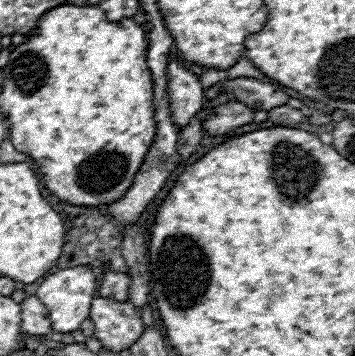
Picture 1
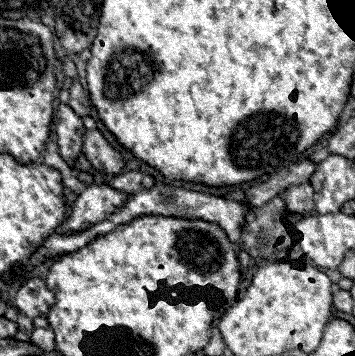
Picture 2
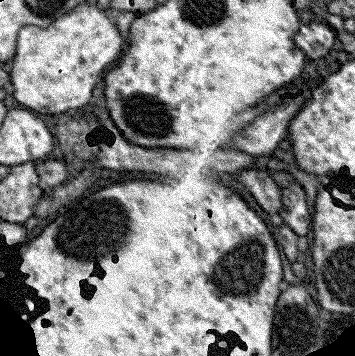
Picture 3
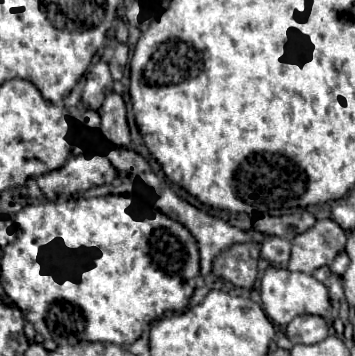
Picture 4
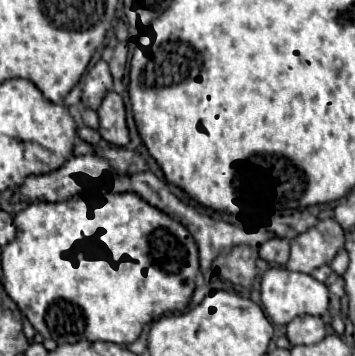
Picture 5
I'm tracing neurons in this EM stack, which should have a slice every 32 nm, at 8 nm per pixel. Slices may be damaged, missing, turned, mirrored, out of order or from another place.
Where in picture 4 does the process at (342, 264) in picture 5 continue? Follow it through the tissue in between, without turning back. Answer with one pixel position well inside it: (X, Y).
(341, 263)

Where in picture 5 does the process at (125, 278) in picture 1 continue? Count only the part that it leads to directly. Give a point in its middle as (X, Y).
(276, 252)

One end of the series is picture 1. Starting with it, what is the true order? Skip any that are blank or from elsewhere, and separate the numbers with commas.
1, 2, 3, 4, 5

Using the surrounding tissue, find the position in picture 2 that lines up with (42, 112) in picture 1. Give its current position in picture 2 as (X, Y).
(166, 328)

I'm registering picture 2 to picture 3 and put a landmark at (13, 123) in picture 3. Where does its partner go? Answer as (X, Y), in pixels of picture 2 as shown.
(333, 255)

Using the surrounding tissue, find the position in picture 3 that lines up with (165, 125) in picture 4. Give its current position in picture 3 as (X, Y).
(218, 210)

